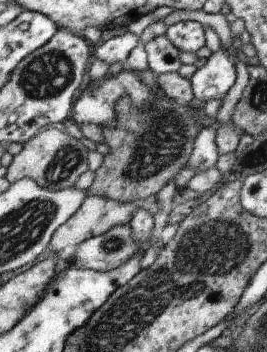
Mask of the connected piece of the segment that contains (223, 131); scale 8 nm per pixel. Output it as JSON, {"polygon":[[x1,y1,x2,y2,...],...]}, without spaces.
{"polygon":[[236,58,235,82,233,82,231,88,227,90,224,98,221,99,221,105,215,113,214,119,217,121,218,129,215,131,214,143,218,155,233,152,239,140,239,134,233,128,230,116,235,104,241,96,243,88,248,82,248,72,246,67,247,65,244,62,241,62]]}

